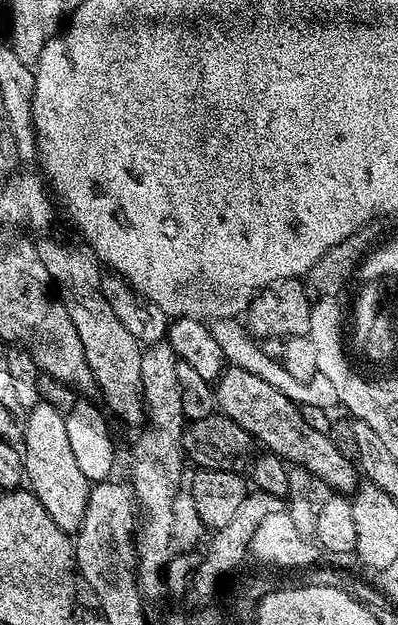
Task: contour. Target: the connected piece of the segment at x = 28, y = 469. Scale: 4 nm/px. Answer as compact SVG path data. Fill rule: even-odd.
M38 401L25 415L20 451L30 493L40 500L40 504L44 504L44 512L56 520L60 529L77 532L84 520L92 484L76 465L76 455L72 453L68 441L65 413L56 411L46 401Z

